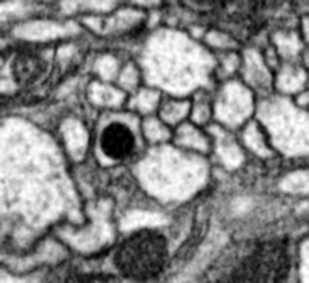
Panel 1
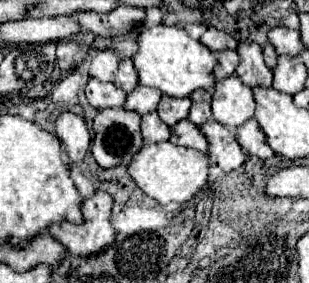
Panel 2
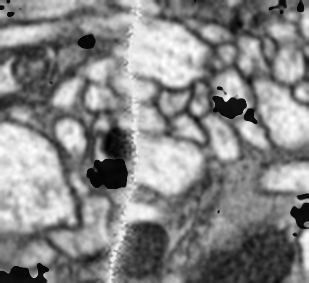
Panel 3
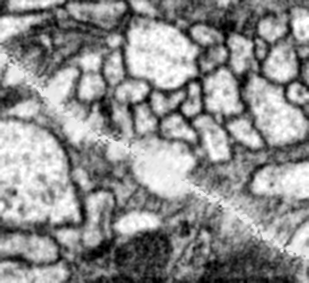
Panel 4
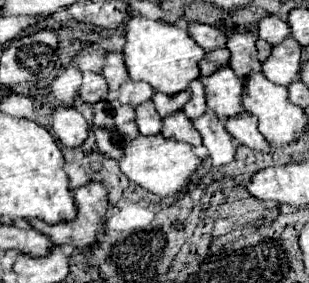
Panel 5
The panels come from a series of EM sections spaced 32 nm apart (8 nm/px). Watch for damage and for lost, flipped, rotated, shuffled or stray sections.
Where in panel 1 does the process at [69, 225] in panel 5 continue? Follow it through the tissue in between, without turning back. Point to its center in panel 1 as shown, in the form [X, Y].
[101, 234]

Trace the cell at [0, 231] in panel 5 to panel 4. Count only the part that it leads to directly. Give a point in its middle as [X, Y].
[38, 248]

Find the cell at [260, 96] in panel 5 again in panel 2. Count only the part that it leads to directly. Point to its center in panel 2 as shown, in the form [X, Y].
[291, 132]

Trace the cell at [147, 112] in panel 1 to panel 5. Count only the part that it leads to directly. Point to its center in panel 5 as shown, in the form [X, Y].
[134, 94]

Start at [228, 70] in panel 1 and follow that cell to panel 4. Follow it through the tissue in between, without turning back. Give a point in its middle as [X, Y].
[215, 57]

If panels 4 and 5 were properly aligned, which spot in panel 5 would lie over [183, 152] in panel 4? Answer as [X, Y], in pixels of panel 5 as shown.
[189, 154]

